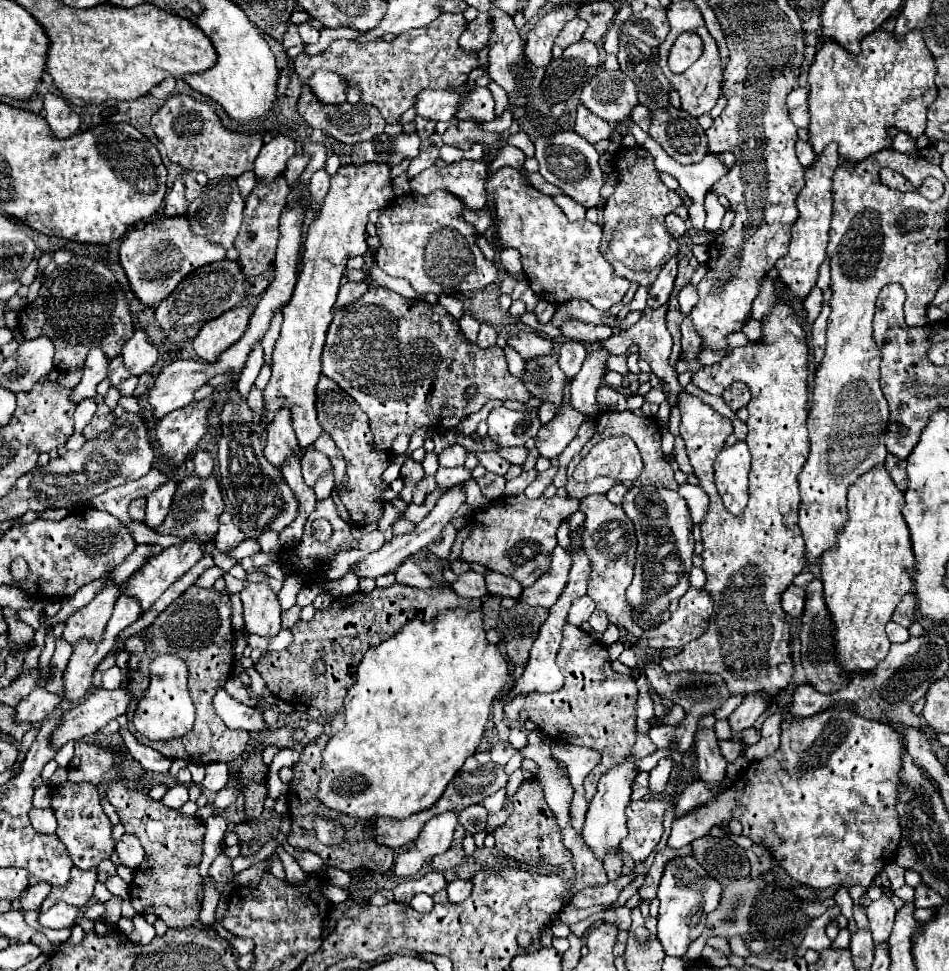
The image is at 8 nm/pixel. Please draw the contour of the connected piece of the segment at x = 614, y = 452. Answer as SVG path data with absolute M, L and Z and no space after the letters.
M630 437L602 439L578 463L572 477L590 481L594 477L614 477L616 481L636 481L642 473L642 457Z

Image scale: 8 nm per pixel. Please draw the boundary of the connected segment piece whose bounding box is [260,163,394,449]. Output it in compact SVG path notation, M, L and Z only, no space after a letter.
M368 163L358 167L344 165L330 179L330 191L320 207L320 217L314 219L314 223L308 227L302 253L302 271L294 287L294 295L282 311L284 323L280 337L274 345L272 377L262 393L266 413L260 417L260 427L268 429L278 409L288 409L296 431L296 439L302 449L314 445L314 441L322 435L322 427L316 415L316 385L322 375L320 355L328 325L332 321L332 309L336 303L340 277L344 275L350 257L364 255L368 251L368 213L386 207L390 199L394 199L394 191L390 181L390 167L386 163Z

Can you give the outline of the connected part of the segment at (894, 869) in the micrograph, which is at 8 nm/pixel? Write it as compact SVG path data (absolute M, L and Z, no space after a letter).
M887 863L884 871L888 875L888 879L890 879L890 887L892 889L898 889L898 887L904 885L904 869L900 869L896 863Z

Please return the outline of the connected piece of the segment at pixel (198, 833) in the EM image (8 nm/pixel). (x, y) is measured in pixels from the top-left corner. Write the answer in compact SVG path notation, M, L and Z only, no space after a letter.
M114 781L114 783L108 785L106 799L114 805L114 809L116 809L118 817L120 817L120 823L126 827L126 833L132 833L132 835L136 835L136 807L148 807L144 811L144 815L140 815L140 819L138 819L140 829L144 825L142 845L146 849L146 855L144 855L144 861L138 867L138 871L134 869L134 879L132 879L132 885L128 887L130 889L130 903L132 903L132 907L136 909L138 915L154 913L170 929L190 927L194 921L198 921L198 913L200 913L200 903L198 901L202 899L202 891L204 891L202 889L202 875L198 873L198 865L202 861L202 839L204 839L204 833L206 833L204 823L198 817L182 815L178 809L170 809L170 807L162 805L160 801L150 799L146 787L138 787L136 789L136 787L128 787L122 781Z

